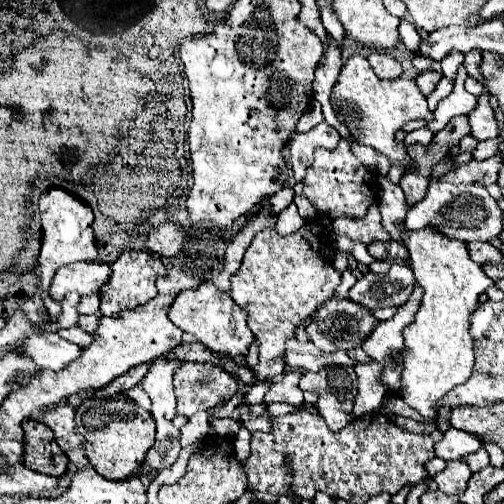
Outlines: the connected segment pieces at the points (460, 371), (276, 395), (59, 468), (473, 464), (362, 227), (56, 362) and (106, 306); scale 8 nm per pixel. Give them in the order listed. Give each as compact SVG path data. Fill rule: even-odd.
M396 222L396 230L402 234L402 240L406 248L410 250L410 268L414 270L416 282L424 288L424 296L420 300L420 308L414 316L414 320L404 328L404 356L402 356L402 386L400 386L400 398L422 414L422 418L434 422L436 420L436 402L454 386L464 384L474 366L474 352L472 352L472 338L468 334L470 328L470 314L478 306L478 296L484 294L494 282L486 276L482 266L474 264L468 254L468 244L460 240L450 240L438 232L438 228L420 228L418 232L408 230L404 222Z
M292 370L284 376L278 376L270 390L266 392L264 396L264 402L270 404L270 402L286 402L286 404L294 404L294 406L300 406L304 400L302 400L302 390L298 388L298 380L302 378L302 370Z
M26 420L24 428L24 466L48 476L62 476L68 470L68 456L58 448L54 440L54 432L46 428L46 424L36 420Z
M480 448L480 450L478 450L478 454L470 454L470 456L466 456L464 460L468 462L468 466L470 466L470 470L472 470L472 472L478 472L480 468L484 468L484 466L488 466L488 464L490 464L488 452L486 452L484 448Z
M372 204L372 208L368 210L368 214L364 218L358 220L350 220L350 218L334 218L332 220L332 230L336 234L342 234L354 242L362 242L362 244L370 244L374 240L390 240L390 234L384 230L384 226L380 224L380 210L378 204Z
M56 332L32 334L24 344L24 354L30 356L40 368L62 370L66 364L72 364L82 356L82 346L64 340Z
M122 252L120 258L116 262L110 264L112 268L112 278L108 284L104 284L98 292L100 296L100 312L104 316L118 316L126 310L134 310L136 306L146 304L148 300L152 300L156 296L156 276L164 276L166 274L166 266L164 260L160 256L148 254L148 252Z

